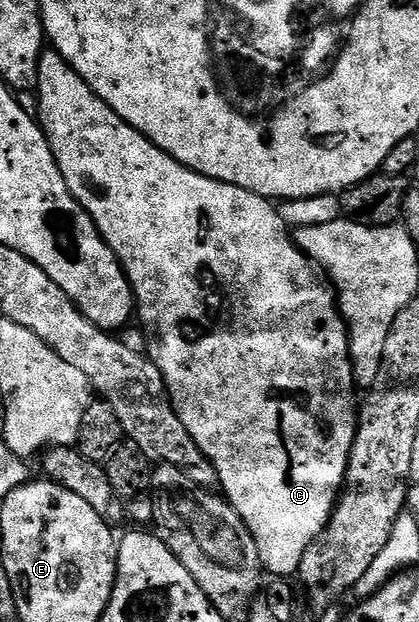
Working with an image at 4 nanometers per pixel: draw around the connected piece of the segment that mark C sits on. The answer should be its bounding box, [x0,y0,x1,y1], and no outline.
[37,54,357,576]

